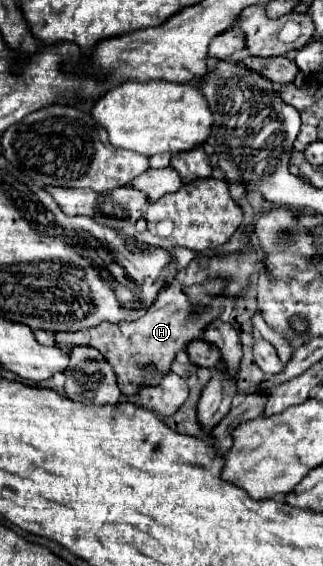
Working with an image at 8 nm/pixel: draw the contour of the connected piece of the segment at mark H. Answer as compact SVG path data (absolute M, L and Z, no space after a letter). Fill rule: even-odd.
M174 281L172 287L168 287L160 293L156 303L146 311L146 315L142 319L132 321L132 323L118 323L118 325L102 323L94 329L84 329L84 331L78 331L78 333L56 333L56 345L66 347L66 349L72 349L72 347L78 347L78 345L88 345L88 347L98 349L108 359L108 363L112 363L122 393L132 397L132 395L138 393L138 387L142 387L142 383L154 385L154 383L158 383L158 379L162 375L170 373L170 365L172 365L176 353L180 349L184 349L190 341L200 339L204 327L208 323L212 323L218 317L218 313L224 311L224 307L232 301L234 299L230 299L226 295L216 297L214 303L212 303L214 307L192 315L192 313L188 313L190 311L188 309L190 307L188 297L182 293L180 283ZM146 365L152 365L160 375L144 375L142 369Z

